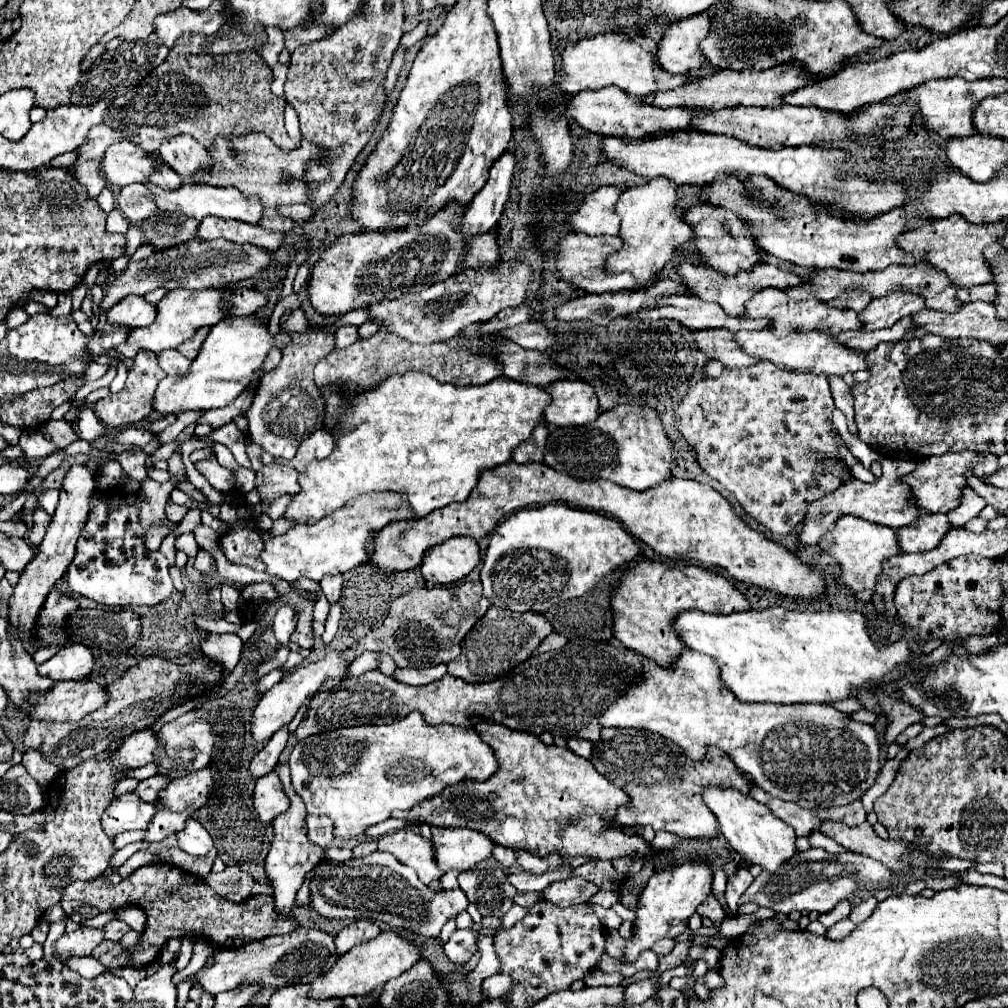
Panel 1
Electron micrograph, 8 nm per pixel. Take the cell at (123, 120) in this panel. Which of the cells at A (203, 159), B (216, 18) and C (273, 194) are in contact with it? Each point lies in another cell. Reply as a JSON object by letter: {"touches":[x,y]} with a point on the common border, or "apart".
{"A":{"touches":[180,134]},"B":{"touches":[190,33]},"C":{"touches":[253,132]}}

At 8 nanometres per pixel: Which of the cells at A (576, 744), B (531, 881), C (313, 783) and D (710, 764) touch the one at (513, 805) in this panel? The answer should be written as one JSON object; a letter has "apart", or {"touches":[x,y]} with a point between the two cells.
{"A":{"touches":[577,754]},"B":{"touches":[577,857]},"C":{"touches":[461,781]},"D":{"touches":[615,786]}}

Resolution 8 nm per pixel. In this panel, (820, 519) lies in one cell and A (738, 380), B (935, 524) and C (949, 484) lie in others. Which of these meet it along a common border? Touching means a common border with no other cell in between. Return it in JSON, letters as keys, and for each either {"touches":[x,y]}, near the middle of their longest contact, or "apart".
{"A":{"touches":[813,501]},"B":{"touches":[911,523]},"C":{"touches":[910,490]}}

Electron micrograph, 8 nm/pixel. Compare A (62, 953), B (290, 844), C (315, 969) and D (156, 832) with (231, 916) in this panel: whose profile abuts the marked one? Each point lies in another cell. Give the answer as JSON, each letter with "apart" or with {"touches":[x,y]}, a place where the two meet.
{"A":{"touches":[95,947]},"B":{"touches":[276,910]},"C":{"touches":[255,940]},"D":"apart"}

